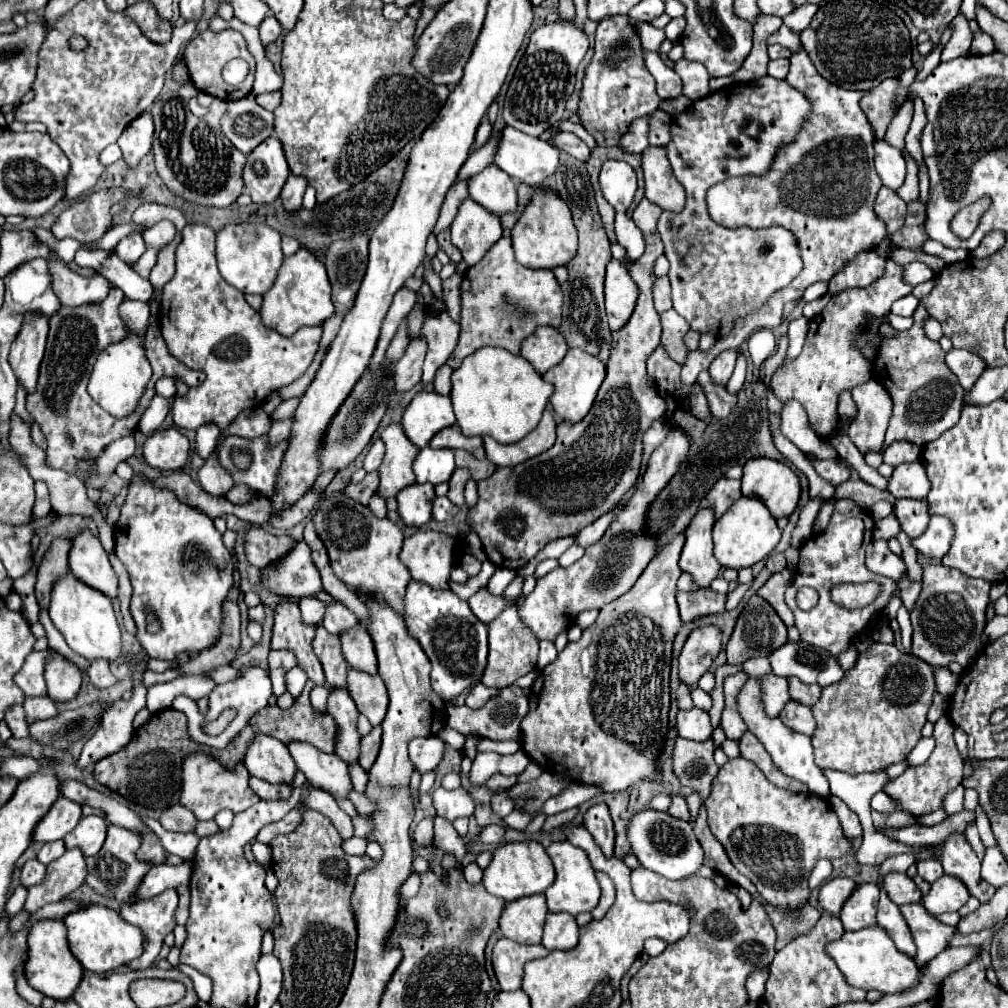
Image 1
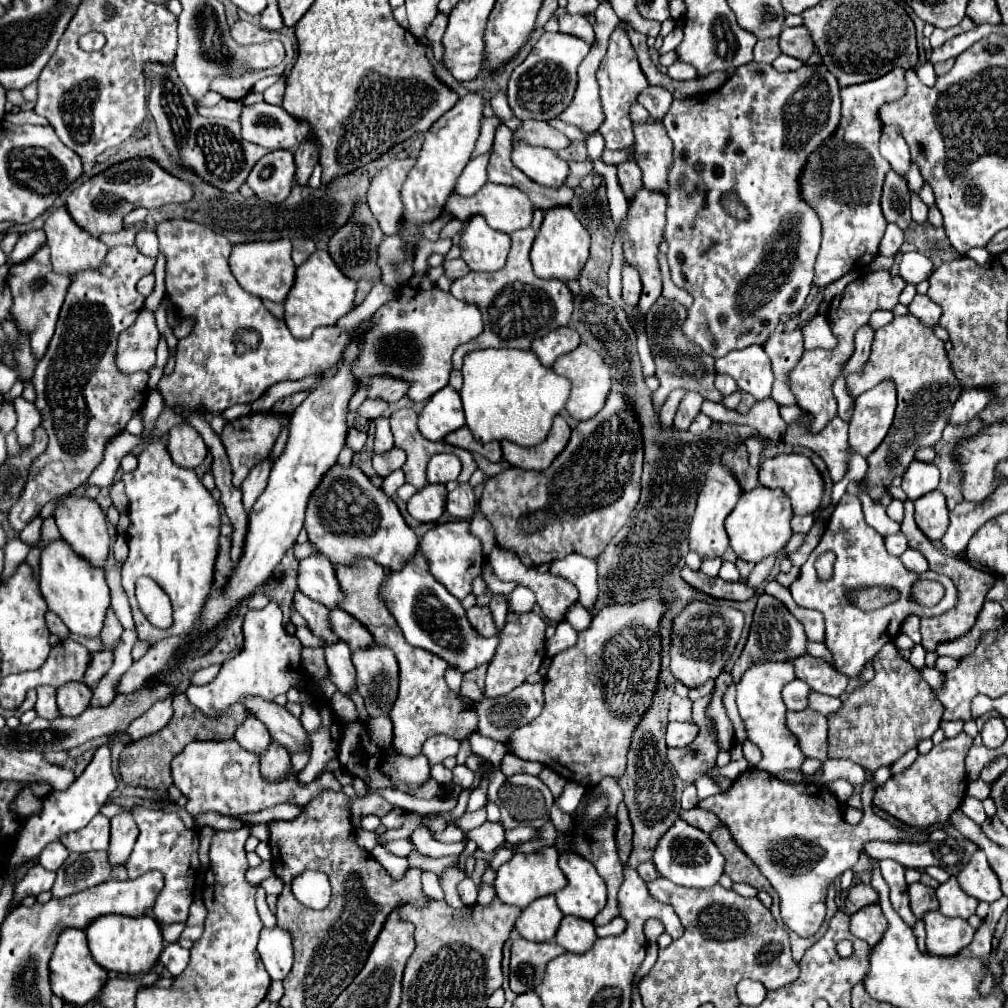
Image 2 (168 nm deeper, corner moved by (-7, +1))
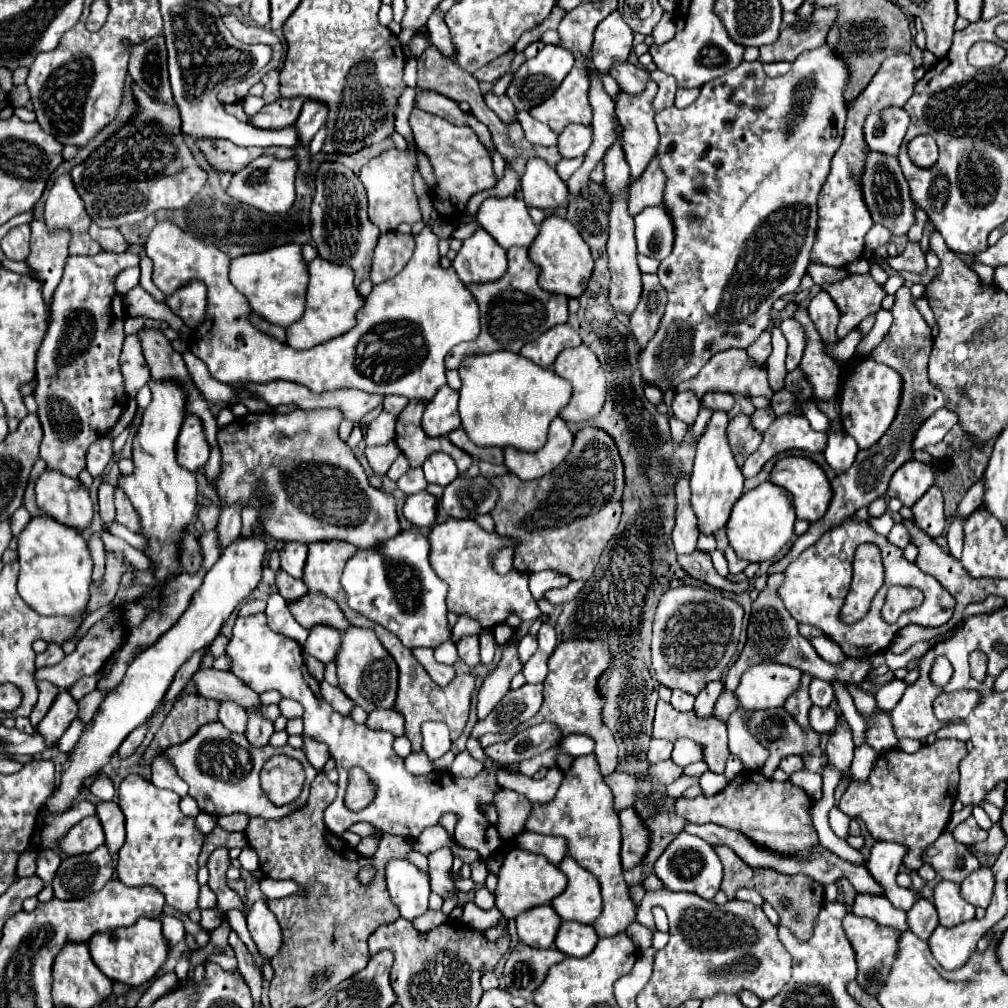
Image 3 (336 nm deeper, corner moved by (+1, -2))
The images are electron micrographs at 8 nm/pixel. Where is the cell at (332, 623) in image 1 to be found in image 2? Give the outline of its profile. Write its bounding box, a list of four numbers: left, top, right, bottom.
[297,552,343,610]

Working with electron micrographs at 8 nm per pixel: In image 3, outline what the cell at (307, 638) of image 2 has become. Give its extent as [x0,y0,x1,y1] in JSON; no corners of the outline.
[303,653,325,681]

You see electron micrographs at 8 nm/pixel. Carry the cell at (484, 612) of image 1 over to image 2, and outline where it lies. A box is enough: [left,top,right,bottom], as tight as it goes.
[465,606,495,638]

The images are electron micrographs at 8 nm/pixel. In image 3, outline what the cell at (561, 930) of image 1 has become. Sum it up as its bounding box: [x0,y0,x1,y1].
[555,921,599,957]

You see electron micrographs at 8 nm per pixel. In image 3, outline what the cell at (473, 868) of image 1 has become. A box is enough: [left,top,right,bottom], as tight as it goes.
[463,901,503,929]

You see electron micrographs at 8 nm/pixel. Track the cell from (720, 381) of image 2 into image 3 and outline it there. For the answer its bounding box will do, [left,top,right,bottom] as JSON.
[703,391,735,411]

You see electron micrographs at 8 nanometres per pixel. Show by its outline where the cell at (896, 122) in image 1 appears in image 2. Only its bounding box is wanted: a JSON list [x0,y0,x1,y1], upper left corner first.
[906,163,924,193]

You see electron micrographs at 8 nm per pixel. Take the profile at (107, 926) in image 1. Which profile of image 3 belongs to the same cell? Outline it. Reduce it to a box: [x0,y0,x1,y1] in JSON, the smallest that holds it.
[89,919,167,987]

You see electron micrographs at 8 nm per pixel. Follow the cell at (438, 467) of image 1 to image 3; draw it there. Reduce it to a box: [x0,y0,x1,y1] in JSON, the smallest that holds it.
[423,453,459,487]

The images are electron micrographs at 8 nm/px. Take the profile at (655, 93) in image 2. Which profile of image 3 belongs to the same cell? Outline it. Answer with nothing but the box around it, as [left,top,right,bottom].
[611,61,649,95]

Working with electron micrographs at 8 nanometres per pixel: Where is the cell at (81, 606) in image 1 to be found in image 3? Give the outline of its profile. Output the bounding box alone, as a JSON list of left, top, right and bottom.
[17,515,93,623]

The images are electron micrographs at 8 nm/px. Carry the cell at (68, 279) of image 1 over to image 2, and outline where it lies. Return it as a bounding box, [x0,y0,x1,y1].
[43,204,107,276]

